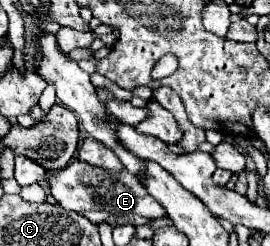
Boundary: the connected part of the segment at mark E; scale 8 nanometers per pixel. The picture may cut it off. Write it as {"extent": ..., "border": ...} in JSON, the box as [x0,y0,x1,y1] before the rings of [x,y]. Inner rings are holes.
{"extent":[47,159,165,227],"border":[[[75,159],[65,169],[61,169],[59,175],[51,175],[47,183],[49,183],[49,193],[55,197],[55,201],[63,209],[85,215],[93,225],[109,223],[111,227],[117,227],[117,225],[139,227],[153,219],[165,217],[165,209],[161,209],[161,205],[153,201],[147,189],[137,181],[137,177],[133,177],[131,173],[125,173],[125,169],[107,171]]]}

